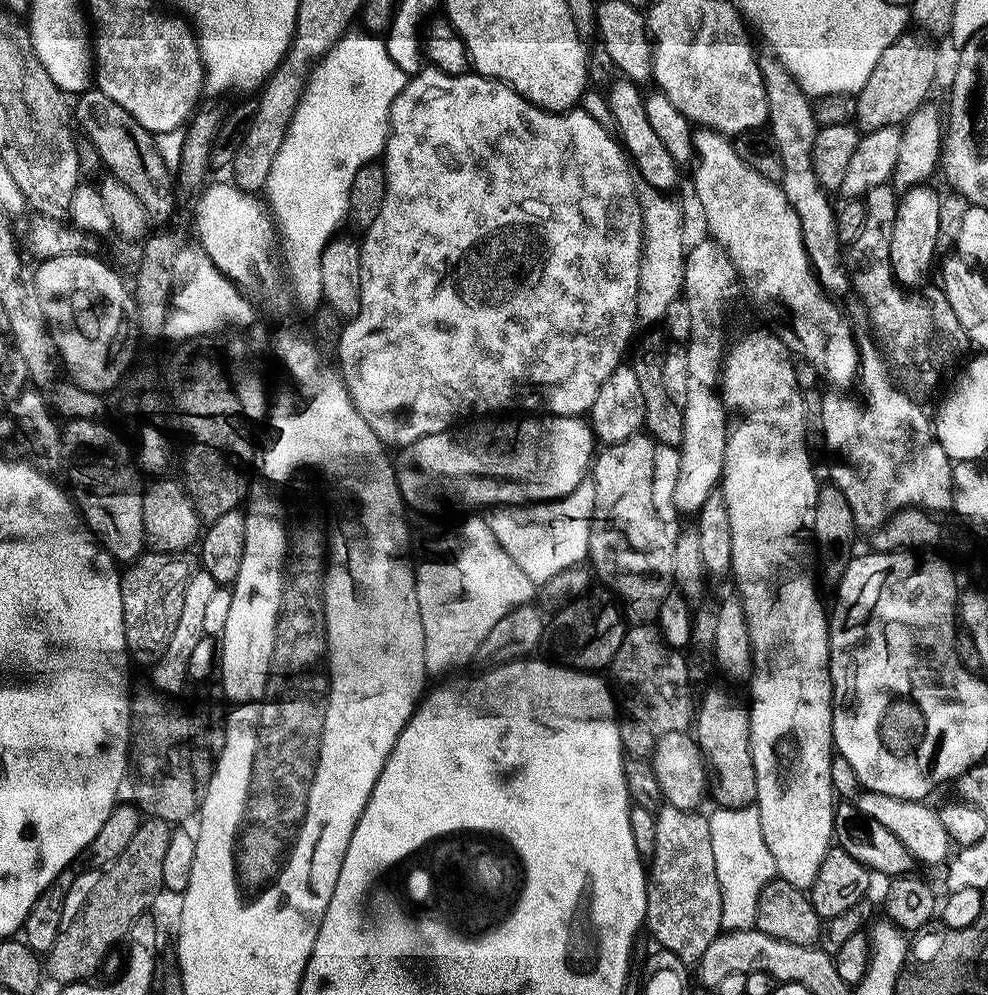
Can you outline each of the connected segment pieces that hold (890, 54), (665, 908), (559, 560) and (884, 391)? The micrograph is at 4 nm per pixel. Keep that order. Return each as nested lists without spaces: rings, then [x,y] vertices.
[[[910,36],[901,37],[894,46],[890,46],[875,67],[866,86],[857,95],[856,121],[861,133],[901,127],[916,113],[923,109],[923,104],[932,90],[938,64],[930,49],[918,39]]]
[[[663,805],[656,816],[655,850],[650,858],[647,886],[647,918],[645,925],[663,951],[674,954],[686,966],[699,965],[710,946],[723,933],[723,890],[721,889],[716,858],[712,845],[710,819],[700,812],[680,811]]]
[[[584,480],[574,494],[548,504],[529,504],[523,508],[497,508],[486,519],[494,538],[502,542],[502,550],[514,558],[518,570],[536,585],[550,582],[562,570],[581,567],[588,560],[592,537],[592,520],[597,508],[595,481]]]
[[[871,335],[859,337],[858,343],[860,346],[860,375],[858,377],[859,383],[864,383],[864,392],[868,395],[868,401],[865,404],[859,404],[854,397],[848,396],[852,394],[845,394],[840,390],[829,391],[829,396],[823,397],[820,409],[822,410],[823,419],[826,421],[826,442],[827,451],[832,452],[832,478],[831,483],[835,485],[838,490],[846,496],[846,501],[850,504],[851,510],[853,510],[854,522],[857,529],[861,533],[871,534],[877,532],[880,527],[886,523],[889,518],[895,512],[901,512],[904,508],[911,508],[917,504],[921,509],[927,510],[929,513],[937,514],[936,512],[949,512],[951,513],[956,507],[956,487],[954,486],[954,474],[952,469],[954,467],[954,461],[946,454],[946,450],[939,444],[934,442],[934,424],[922,409],[919,408],[917,401],[913,397],[909,396],[907,392],[901,390],[890,371],[890,365],[877,341],[873,339]]]

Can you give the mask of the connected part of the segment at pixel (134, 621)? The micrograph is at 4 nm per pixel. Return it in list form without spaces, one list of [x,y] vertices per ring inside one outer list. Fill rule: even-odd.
[[[149,551],[147,554],[127,565],[120,585],[122,586],[122,606],[128,647],[133,653],[159,657],[170,646],[174,630],[182,618],[186,603],[186,590],[194,575],[194,567],[184,554]]]

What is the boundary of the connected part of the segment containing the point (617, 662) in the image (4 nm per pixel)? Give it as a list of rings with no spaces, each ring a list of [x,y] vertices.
[[[635,625],[629,629],[629,632],[626,638],[622,642],[622,648],[619,650],[618,654],[615,655],[614,662],[612,663],[610,669],[610,675],[612,675],[612,686],[617,696],[619,705],[621,709],[624,709],[628,712],[629,716],[638,724],[640,724],[646,731],[654,734],[653,737],[659,738],[670,733],[680,733],[688,732],[693,725],[696,710],[695,707],[692,708],[692,700],[690,695],[692,695],[692,689],[689,682],[689,672],[688,672],[688,660],[687,657],[678,650],[671,649],[665,645],[663,636],[661,635],[659,629],[655,625]]]

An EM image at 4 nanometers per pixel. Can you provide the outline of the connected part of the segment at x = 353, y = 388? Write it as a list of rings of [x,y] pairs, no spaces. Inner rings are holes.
[[[428,66],[421,71],[420,75],[411,77],[402,94],[392,107],[392,119],[390,121],[390,131],[388,133],[388,147],[384,149],[382,157],[382,167],[388,176],[386,182],[386,200],[382,202],[382,214],[378,222],[374,222],[366,229],[365,240],[362,240],[360,253],[362,254],[362,286],[360,287],[360,310],[356,313],[351,322],[343,325],[340,334],[340,355],[339,371],[342,373],[344,385],[348,387],[348,392],[352,396],[352,404],[366,418],[370,430],[378,434],[378,438],[386,446],[391,446],[396,450],[409,448],[414,442],[422,438],[430,438],[434,434],[451,432],[457,427],[459,420],[471,421],[473,418],[496,418],[499,412],[516,412],[512,414],[543,414],[546,416],[575,416],[584,418],[591,413],[597,399],[598,392],[606,379],[604,374],[594,370],[594,376],[588,374],[588,248],[610,248],[604,250],[608,262],[612,262],[612,272],[618,270],[618,278],[622,278],[622,288],[639,288],[640,267],[644,258],[644,224],[643,210],[639,208],[636,197],[637,185],[632,184],[633,169],[630,167],[629,157],[625,149],[614,139],[613,133],[607,132],[598,122],[594,122],[592,116],[588,116],[583,110],[573,110],[567,115],[543,112],[541,108],[535,108],[529,100],[523,100],[512,88],[507,88],[499,80],[488,80],[485,76],[467,74],[462,76],[452,76],[449,73],[440,71],[435,66]]]

